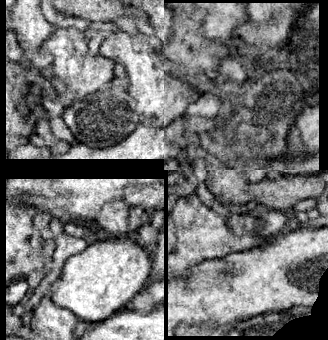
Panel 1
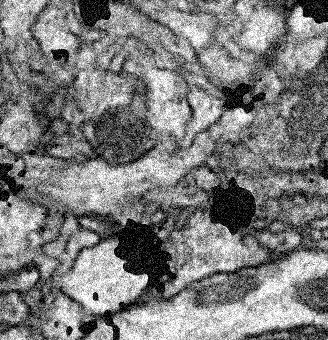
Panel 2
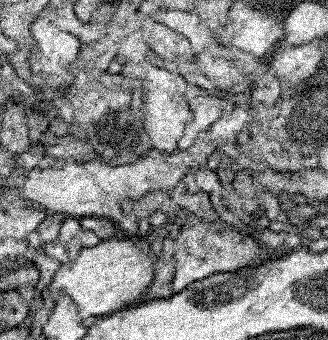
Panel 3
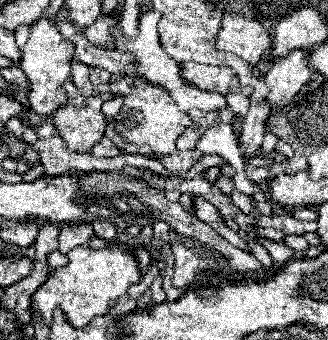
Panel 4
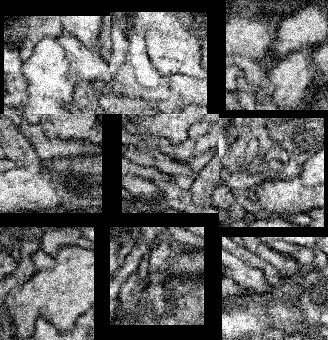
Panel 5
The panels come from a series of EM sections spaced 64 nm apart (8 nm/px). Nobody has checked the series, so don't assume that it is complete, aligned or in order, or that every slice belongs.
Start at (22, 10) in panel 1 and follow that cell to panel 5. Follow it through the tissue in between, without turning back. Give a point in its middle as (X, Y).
(49, 93)

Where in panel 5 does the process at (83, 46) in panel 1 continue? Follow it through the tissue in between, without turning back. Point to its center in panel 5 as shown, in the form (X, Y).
(67, 116)

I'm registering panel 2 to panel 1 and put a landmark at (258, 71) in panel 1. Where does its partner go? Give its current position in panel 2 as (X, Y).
(296, 82)

